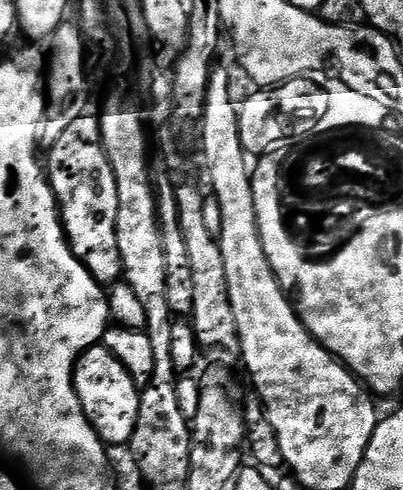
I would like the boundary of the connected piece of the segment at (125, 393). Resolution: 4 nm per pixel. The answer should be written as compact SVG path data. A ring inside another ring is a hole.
M102 344L92 346L76 361L76 395L78 400L82 400L82 408L90 420L90 424L98 432L100 441L109 447L127 447L131 443L134 436L134 428L138 424L140 392L141 387L130 376L130 372L125 368L122 360Z

